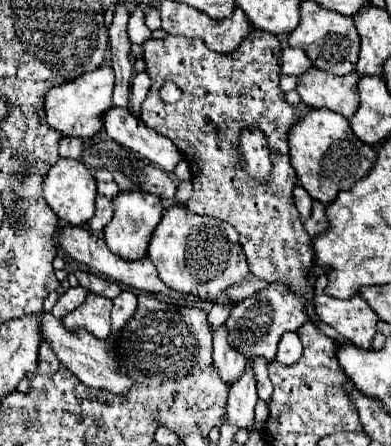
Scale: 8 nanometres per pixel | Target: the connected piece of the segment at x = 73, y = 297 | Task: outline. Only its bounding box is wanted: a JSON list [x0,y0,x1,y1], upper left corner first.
[52,286,88,318]

